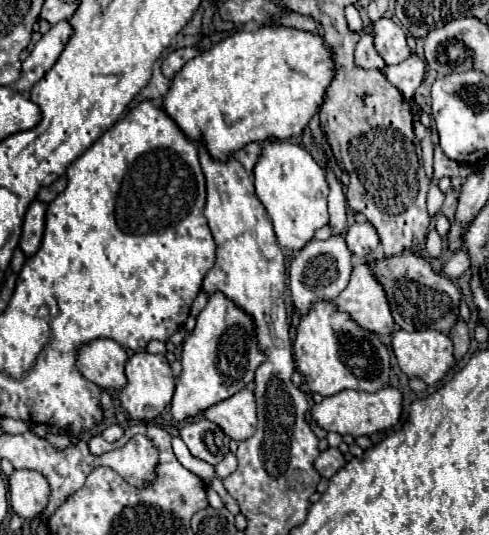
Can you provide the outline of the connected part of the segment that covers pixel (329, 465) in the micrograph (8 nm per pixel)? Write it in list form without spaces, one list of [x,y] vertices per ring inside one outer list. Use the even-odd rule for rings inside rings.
[[[326,449],[320,453],[320,457],[316,459],[316,471],[320,473],[320,477],[330,479],[338,469],[344,467],[344,457],[338,449]]]

